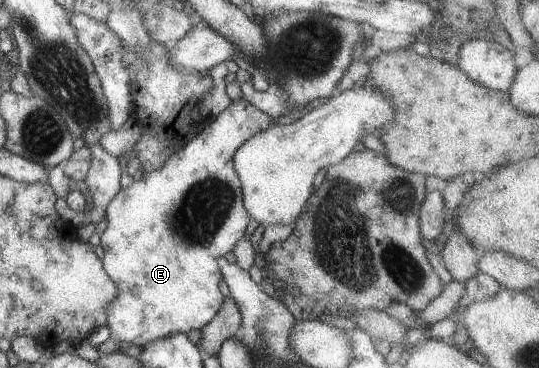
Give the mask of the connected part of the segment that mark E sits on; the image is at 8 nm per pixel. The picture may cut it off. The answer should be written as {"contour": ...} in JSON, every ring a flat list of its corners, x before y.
{"contour":[[240,98,231,102,231,105,224,109,218,116,213,117,211,121,201,126,197,133,181,147,177,148,165,162,161,169,156,169,144,174,137,180,133,180,128,187,122,187,121,191,109,203,106,211,108,219,107,227,100,235,100,245,104,249,102,262,105,271,109,277,116,283,118,294,111,301,107,308,107,328,108,337,118,341,127,341,131,345,136,345,141,348,144,343,153,341,155,338,170,336,171,334,184,333,187,334,191,329,201,329,207,325,215,314,219,311,224,297,219,291,219,282,222,280,221,268,218,264,218,259,224,256,229,251,234,251,237,242,244,237,247,225,249,225,249,212,244,206,244,197,242,194,241,180,234,166,233,156,239,146,242,146,250,137,256,133,266,130,269,126,277,123,277,119,273,119,270,115,259,111,257,107,251,105,247,100]]}

